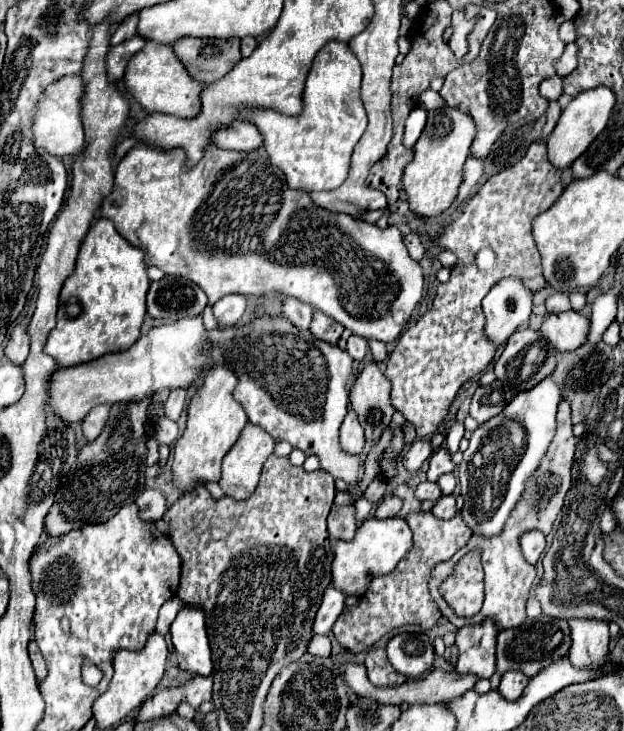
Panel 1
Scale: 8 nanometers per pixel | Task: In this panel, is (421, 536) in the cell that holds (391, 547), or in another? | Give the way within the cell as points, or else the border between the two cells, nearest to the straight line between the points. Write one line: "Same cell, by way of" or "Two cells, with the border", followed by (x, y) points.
Two cells, with the border (359, 598), (366, 593), (370, 583), (376, 577), (392, 573), (396, 565), (404, 558), (404, 555), (410, 552), (413, 545), (412, 530), (404, 518)

